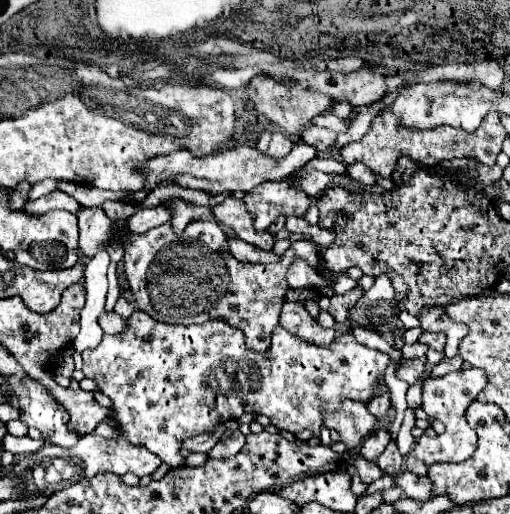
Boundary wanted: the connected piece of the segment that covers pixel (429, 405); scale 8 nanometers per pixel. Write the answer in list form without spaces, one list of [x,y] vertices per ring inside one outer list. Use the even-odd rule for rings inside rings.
[[[477,367],[461,369],[455,373],[443,375],[443,377],[425,379],[425,383],[423,383],[423,411],[429,417],[443,421],[445,433],[441,433],[437,437],[421,437],[415,443],[415,447],[409,451],[409,455],[405,457],[407,471],[411,471],[415,475],[427,475],[427,467],[433,465],[435,461],[443,461],[443,459],[465,461],[473,455],[473,451],[477,447],[477,433],[469,427],[469,423],[465,419],[465,409],[481,393],[485,383],[487,383],[487,375],[485,375],[485,371],[481,371]]]

